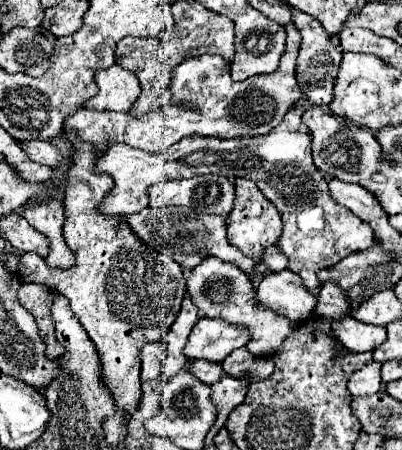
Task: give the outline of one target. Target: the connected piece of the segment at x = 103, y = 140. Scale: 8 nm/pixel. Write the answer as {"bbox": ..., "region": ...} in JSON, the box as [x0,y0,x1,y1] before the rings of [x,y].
{"bbox":[63,22,301,154],"region":[[[293,22],[287,24],[285,30],[287,50],[273,74],[253,76],[243,82],[235,82],[231,80],[229,64],[221,56],[187,58],[173,70],[173,80],[169,86],[171,100],[161,108],[149,110],[147,114],[141,114],[137,118],[133,118],[133,114],[129,112],[97,112],[83,108],[65,120],[63,130],[67,134],[75,134],[97,154],[103,154],[109,146],[117,142],[131,144],[133,148],[141,148],[145,152],[163,152],[171,144],[193,134],[215,138],[245,138],[267,134],[301,98],[301,90],[295,80],[295,58],[301,36]]]}

